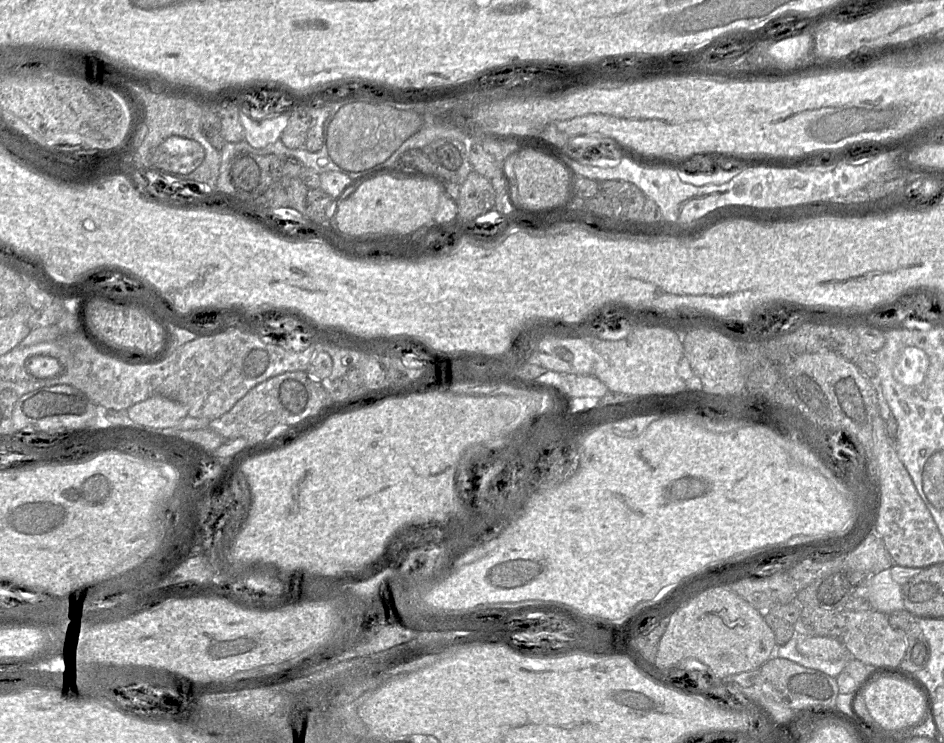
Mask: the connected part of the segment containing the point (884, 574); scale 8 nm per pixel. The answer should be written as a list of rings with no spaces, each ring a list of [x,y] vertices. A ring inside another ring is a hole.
[[[890,569],[870,575],[864,584],[868,586],[868,600],[873,609],[885,614],[905,609],[902,586],[893,580]]]

